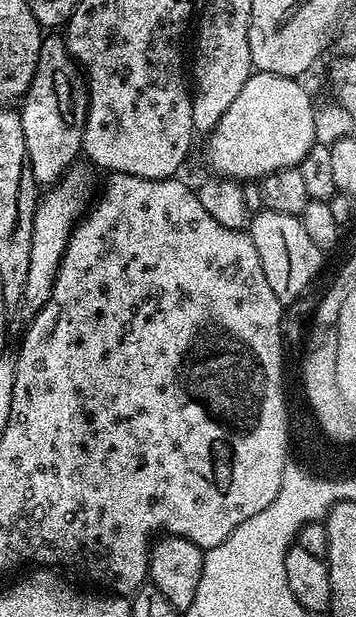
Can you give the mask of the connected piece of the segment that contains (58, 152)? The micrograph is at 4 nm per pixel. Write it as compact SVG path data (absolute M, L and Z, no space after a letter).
M45 37L41 41L34 80L30 80L30 88L23 96L22 105L24 107L19 107L18 113L22 136L26 138L28 167L37 187L47 188L59 182L61 176L72 169L81 157L84 121L88 118L88 87L78 73L76 61L68 53L63 37Z

